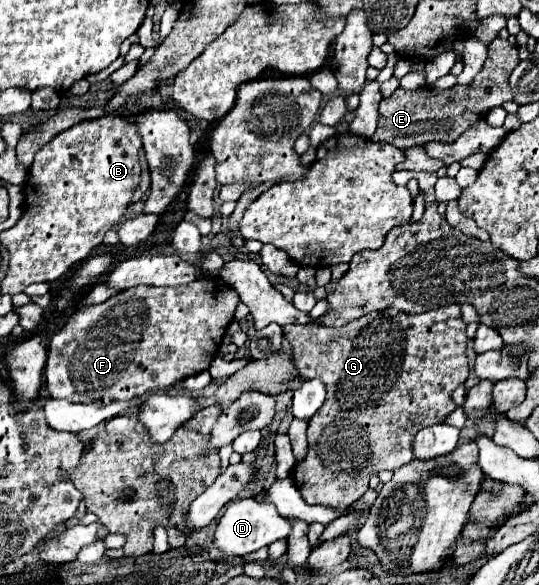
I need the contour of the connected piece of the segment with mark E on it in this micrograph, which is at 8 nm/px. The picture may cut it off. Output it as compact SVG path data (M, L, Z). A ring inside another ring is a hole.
M495 39L489 45L489 55L483 69L477 73L471 85L467 87L455 85L439 95L433 95L429 87L415 91L405 91L399 87L389 99L383 99L379 103L379 125L377 131L373 133L373 141L389 143L399 149L409 149L415 145L423 145L427 141L439 141L439 143L455 141L475 121L483 119L489 109L513 101L509 75L513 73L517 63L519 63L517 47L505 39Z

